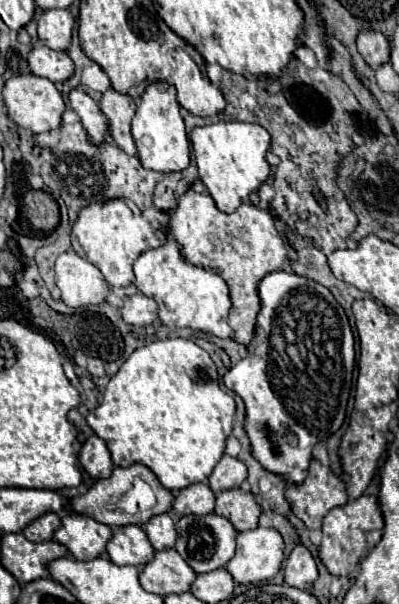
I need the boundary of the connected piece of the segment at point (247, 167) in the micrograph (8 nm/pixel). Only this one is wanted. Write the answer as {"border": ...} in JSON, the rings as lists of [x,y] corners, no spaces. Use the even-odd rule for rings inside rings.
{"border":[[[220,121],[192,129],[190,139],[200,179],[208,187],[212,199],[216,201],[216,207],[224,213],[232,213],[242,203],[246,203],[248,195],[258,191],[258,187],[270,175],[270,165],[266,161],[266,151],[270,149],[270,135],[264,127],[256,123]]]}

